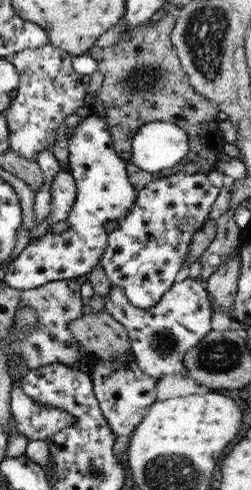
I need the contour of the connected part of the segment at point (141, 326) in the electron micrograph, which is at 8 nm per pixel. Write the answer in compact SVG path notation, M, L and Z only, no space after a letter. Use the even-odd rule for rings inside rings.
M187 278L175 282L167 290L159 303L149 309L139 309L129 303L121 287L111 287L109 297L105 297L105 311L111 314L127 330L131 349L137 359L139 369L160 380L165 375L181 375L187 378L185 355L211 331L211 299L206 285L200 278Z

